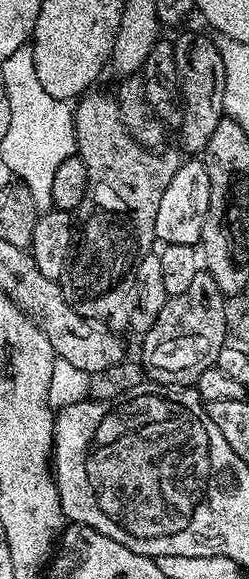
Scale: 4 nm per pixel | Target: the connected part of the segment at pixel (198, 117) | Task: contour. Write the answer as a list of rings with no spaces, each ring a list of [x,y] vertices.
[[[189,31],[174,38],[174,60],[178,73],[178,81],[182,86],[183,120],[177,129],[178,146],[187,153],[202,153],[209,145],[209,137],[213,137],[213,129],[225,117],[224,87],[225,65],[221,53],[217,52],[214,38]]]

